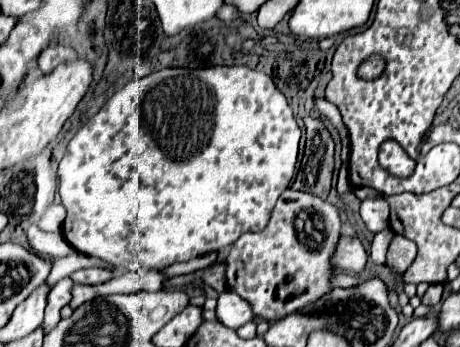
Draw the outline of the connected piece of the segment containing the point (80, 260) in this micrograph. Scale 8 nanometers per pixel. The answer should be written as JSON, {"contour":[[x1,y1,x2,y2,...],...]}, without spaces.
{"contour":[[74,251,74,253,70,253,70,255,62,257,62,259,56,259,52,263,52,271,50,271,46,283,52,287,52,285,56,285,56,281,60,281,60,277,68,277,76,269,82,269,82,267,112,267,112,265,108,265,108,263,100,261,100,259,92,259,88,255,80,255,80,253]]}

